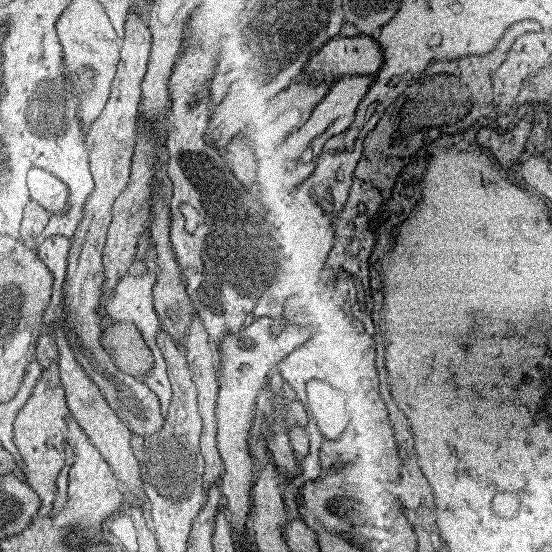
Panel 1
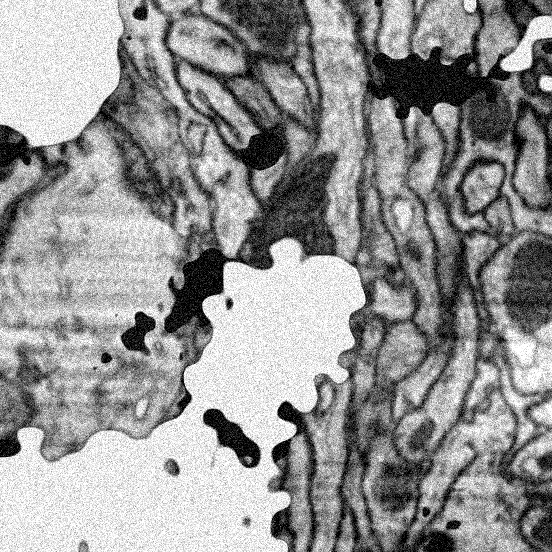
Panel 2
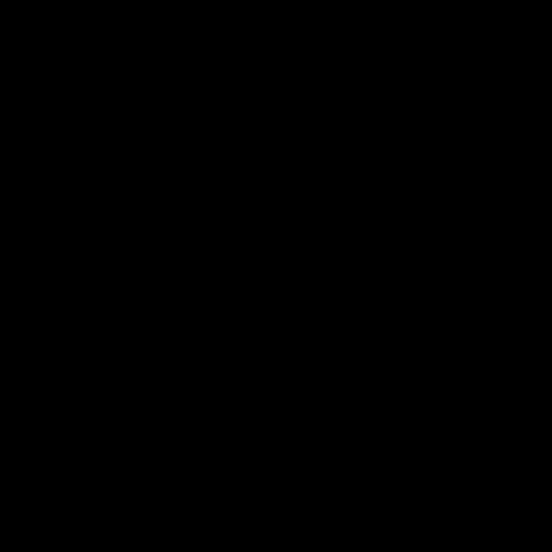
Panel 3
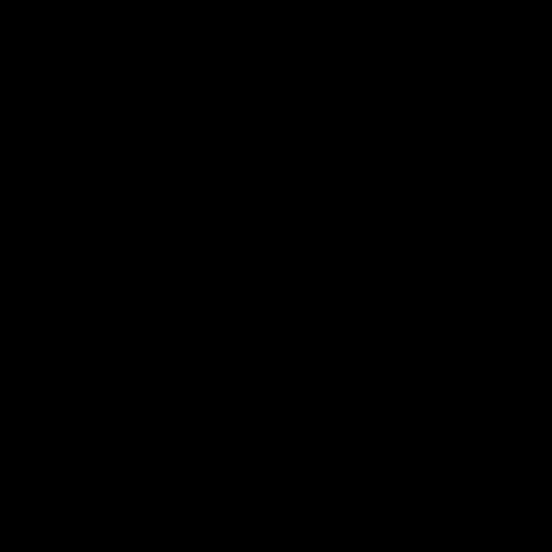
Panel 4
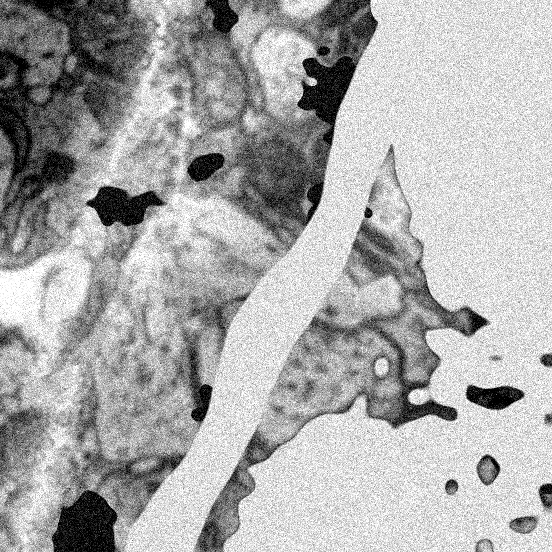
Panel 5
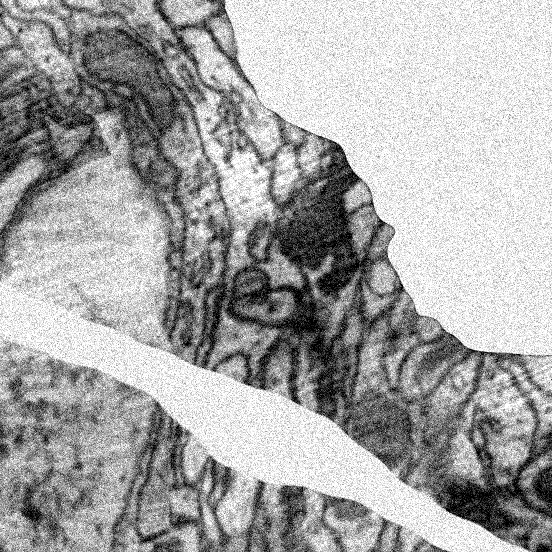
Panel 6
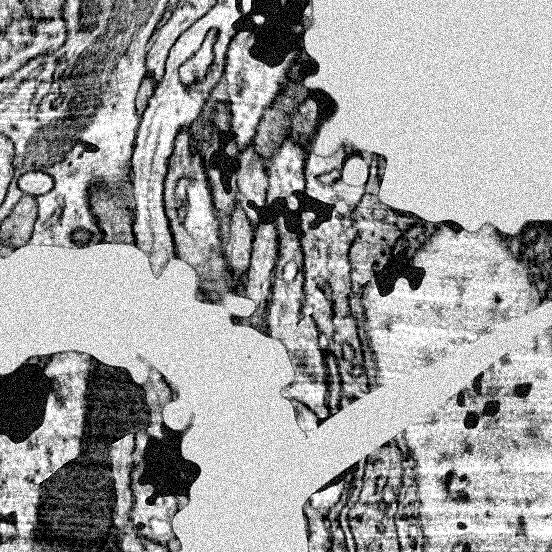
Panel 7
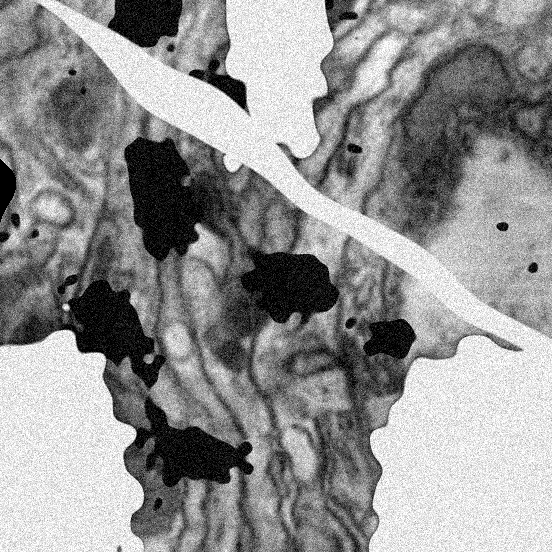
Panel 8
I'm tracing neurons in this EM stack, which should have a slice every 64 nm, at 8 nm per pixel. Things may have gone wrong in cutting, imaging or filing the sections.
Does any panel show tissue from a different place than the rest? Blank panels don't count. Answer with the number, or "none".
5

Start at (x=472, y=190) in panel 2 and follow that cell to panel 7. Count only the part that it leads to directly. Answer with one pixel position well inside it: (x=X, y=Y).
(x=36, y=183)

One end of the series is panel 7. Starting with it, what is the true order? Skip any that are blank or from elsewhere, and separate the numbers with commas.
7, 8, 6, 1, 2

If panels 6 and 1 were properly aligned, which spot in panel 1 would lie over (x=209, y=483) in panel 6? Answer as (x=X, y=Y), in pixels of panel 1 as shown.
(x=313, y=445)

